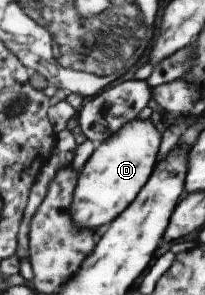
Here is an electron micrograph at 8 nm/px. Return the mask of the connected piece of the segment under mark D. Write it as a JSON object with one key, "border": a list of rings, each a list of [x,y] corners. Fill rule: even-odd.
{"border":[[[134,118],[116,134],[97,145],[79,172],[78,184],[70,204],[70,218],[78,228],[96,231],[112,222],[138,196],[157,164],[163,129],[156,118]]]}

